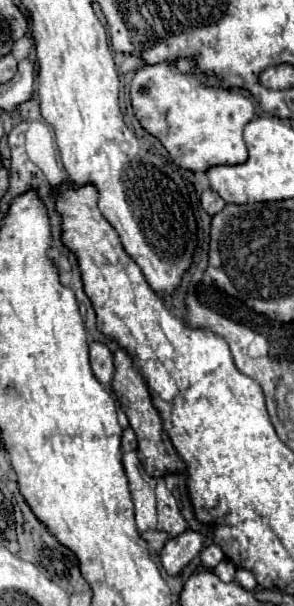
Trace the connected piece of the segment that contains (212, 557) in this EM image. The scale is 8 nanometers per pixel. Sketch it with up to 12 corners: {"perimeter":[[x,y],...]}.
{"perimeter":[[218,545],[202,549],[204,569],[214,569],[224,559]]}

